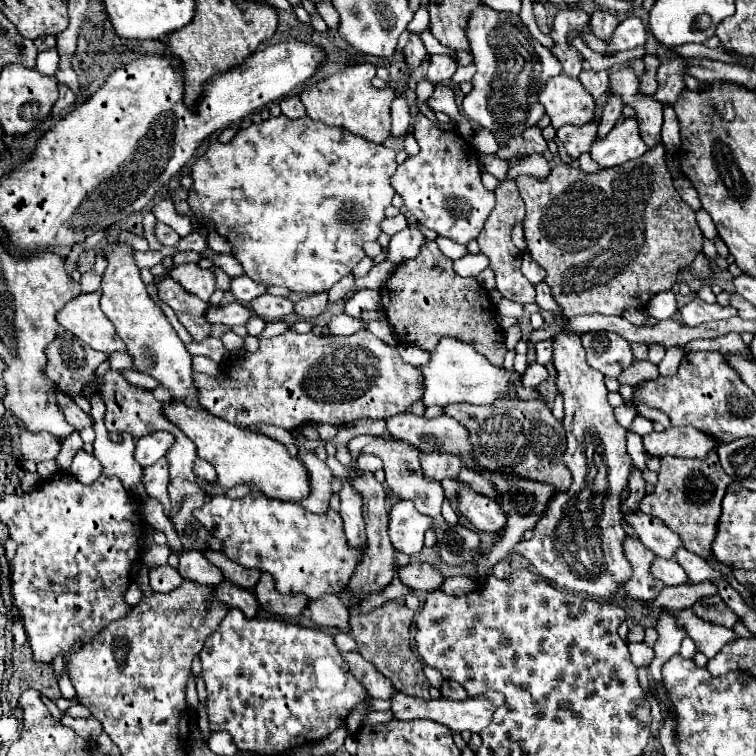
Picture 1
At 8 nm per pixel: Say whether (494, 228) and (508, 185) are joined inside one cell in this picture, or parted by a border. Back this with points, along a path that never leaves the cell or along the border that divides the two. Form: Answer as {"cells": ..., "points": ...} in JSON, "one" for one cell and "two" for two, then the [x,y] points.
{"cells":"one","points":[[494,223]]}

